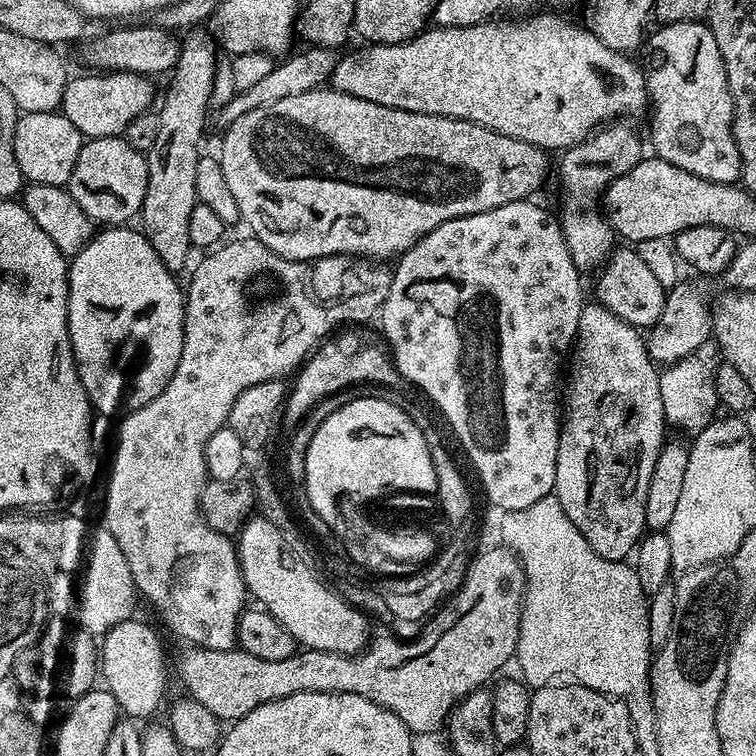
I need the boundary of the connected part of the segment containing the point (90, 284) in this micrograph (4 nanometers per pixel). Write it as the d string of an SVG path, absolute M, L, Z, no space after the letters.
M108 226L103 230L97 231L92 239L79 253L71 257L68 270L68 333L72 343L72 353L76 359L76 369L80 375L82 386L88 395L88 403L101 416L115 417L116 412L127 414L146 406L174 378L174 370L178 366L178 358L182 358L182 342L184 341L184 298L182 284L176 281L177 277L158 258L154 246L144 237L143 231L137 230L132 226Z

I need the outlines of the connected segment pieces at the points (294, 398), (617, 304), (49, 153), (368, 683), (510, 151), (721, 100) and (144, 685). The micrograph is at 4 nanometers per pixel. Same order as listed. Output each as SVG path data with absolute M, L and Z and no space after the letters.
M340 336L337 340L332 339L325 339L318 350L313 351L295 373L282 409L283 423L288 423L288 426L299 424L319 400L343 393L346 386L367 383L387 386L392 379L397 379L395 363L390 359L389 353L382 352L378 345L363 344L356 336Z
M617 247L612 255L604 261L599 269L600 277L596 280L595 299L606 310L618 314L628 324L641 330L651 329L658 322L658 314L662 314L662 306L666 295L666 284L661 277L636 253L635 247Z
M26 112L16 117L14 126L14 158L25 181L63 188L70 174L74 174L74 162L84 145L85 136L66 118L63 112Z
M488 548L485 552L477 551L468 566L468 573L460 584L460 589L439 608L423 625L424 633L413 640L395 640L392 636L380 636L371 641L364 651L355 654L314 650L304 648L297 650L292 657L279 659L278 662L266 661L241 651L239 647L230 650L210 650L195 646L185 647L176 668L180 671L180 680L184 683L183 691L192 699L202 702L210 714L222 722L241 720L250 710L278 698L290 698L290 694L321 692L322 694L358 694L370 698L378 706L390 710L414 734L435 732L445 727L457 703L471 692L481 691L488 679L497 675L496 671L507 660L516 655L520 637L520 610L524 603L524 568L511 548Z
M331 86L315 88L306 94L298 94L294 98L282 98L282 102L274 102L274 106L262 106L258 110L250 110L250 114L242 114L223 133L224 141L220 144L218 159L222 166L222 175L226 177L230 191L238 202L241 221L252 227L251 235L261 240L267 248L274 250L287 260L320 260L324 256L354 256L367 258L373 262L388 262L399 258L420 241L430 230L442 226L442 222L462 218L479 212L489 212L498 206L506 206L515 200L526 200L535 197L535 192L544 184L548 176L548 156L545 149L534 146L530 142L522 142L518 138L510 138L506 134L487 130L468 130L472 132L456 132L462 121L449 116L434 114L418 114L410 110L398 110L390 106L378 106L378 102L366 102L366 98L354 98L350 94L342 94Z
M687 20L686 22L674 22L657 27L657 32L647 37L646 48L652 51L652 61L646 64L648 78L648 98L650 101L650 113L652 112L652 144L655 155L660 159L670 162L674 166L678 166L682 170L686 170L690 174L694 174L698 178L706 178L710 182L718 182L719 184L736 184L741 179L740 155L738 154L738 146L736 139L732 133L732 95L728 89L728 79L724 73L724 63L722 62L722 50L718 50L718 42L714 42L714 34L707 23L697 22L695 20Z
M139 618L118 622L118 626L102 637L98 648L98 672L103 687L114 694L116 704L125 717L154 715L164 696L164 683L168 680L168 672L164 669L164 644L159 634Z

